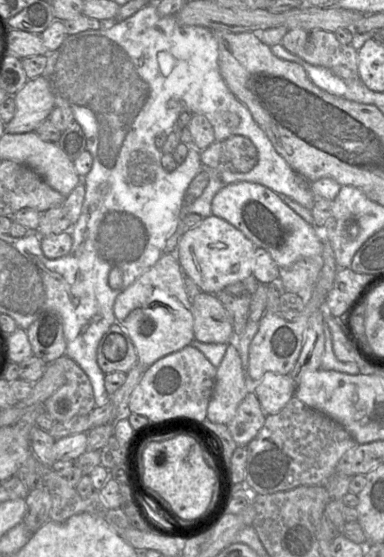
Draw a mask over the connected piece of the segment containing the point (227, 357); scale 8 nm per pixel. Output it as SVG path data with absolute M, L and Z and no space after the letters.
M228 344L217 368L215 386L207 408L207 419L213 423L228 424L247 393L252 382L245 376L236 347Z

